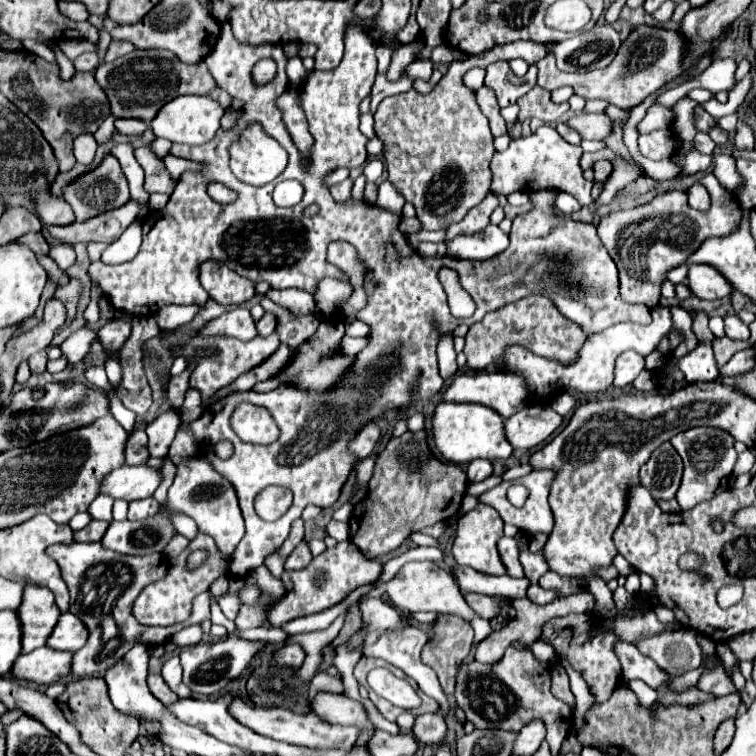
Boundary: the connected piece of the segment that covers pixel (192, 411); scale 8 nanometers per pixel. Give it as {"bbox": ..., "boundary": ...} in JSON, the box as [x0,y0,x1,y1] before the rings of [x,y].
{"bbox":[182,388,202,424],"boundary":[[[188,388],[186,396],[184,396],[184,418],[182,418],[182,422],[188,424],[188,422],[196,420],[200,408],[202,408],[202,394],[200,394],[200,390]]]}

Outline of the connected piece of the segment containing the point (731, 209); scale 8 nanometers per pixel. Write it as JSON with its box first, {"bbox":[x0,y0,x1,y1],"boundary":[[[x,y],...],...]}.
{"bbox":[598,174,742,308],"boundary":[[[706,174],[700,180],[712,198],[710,210],[700,212],[688,206],[686,192],[672,190],[654,198],[650,204],[638,206],[634,210],[622,210],[608,214],[598,224],[598,236],[602,238],[608,254],[620,272],[620,296],[626,302],[646,304],[654,308],[660,302],[660,282],[672,266],[684,264],[686,256],[702,244],[706,238],[720,238],[738,230],[742,220],[742,208],[736,198],[720,184],[714,174]]]}

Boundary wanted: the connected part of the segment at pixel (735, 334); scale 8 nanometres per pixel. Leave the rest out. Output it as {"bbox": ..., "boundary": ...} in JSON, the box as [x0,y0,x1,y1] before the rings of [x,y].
{"bbox":[724,316,750,340],"boundary":[[[726,316],[724,318],[724,332],[732,340],[748,340],[750,338],[748,326],[744,322],[740,322],[738,316]]]}

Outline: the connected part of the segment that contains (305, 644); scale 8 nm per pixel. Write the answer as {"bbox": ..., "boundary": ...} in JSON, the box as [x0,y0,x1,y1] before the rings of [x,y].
{"bbox":[288,612,346,682],"boundary":[[[346,612],[342,613],[326,629],[291,635],[288,638],[288,644],[298,643],[306,652],[304,663],[298,672],[302,682],[309,682],[316,675],[322,662],[322,651],[337,637],[345,616]]]}

